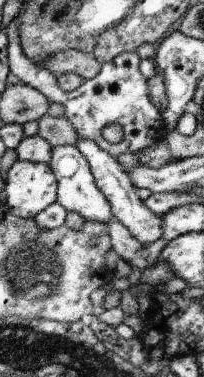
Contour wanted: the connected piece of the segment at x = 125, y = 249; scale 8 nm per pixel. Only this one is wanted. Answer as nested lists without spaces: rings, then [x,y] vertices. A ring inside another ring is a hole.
[[[115,217],[107,223],[107,228],[115,252],[133,269],[140,271],[153,269],[160,260],[161,251],[168,243],[163,239],[157,239],[155,244],[144,245]]]

